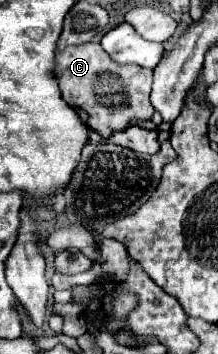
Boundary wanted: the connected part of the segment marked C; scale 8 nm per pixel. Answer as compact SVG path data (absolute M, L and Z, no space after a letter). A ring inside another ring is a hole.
M95 42L83 44L83 46L67 46L65 50L57 52L57 78L61 86L63 100L73 106L73 110L79 114L83 124L87 124L93 132L97 132L103 140L109 140L113 132L121 132L123 128L129 128L135 120L151 120L155 108L149 102L151 92L151 80L153 72L143 66L133 64L115 64L111 56ZM101 76L117 76L119 88L103 88L103 100L101 104L99 96L95 94L95 84Z

